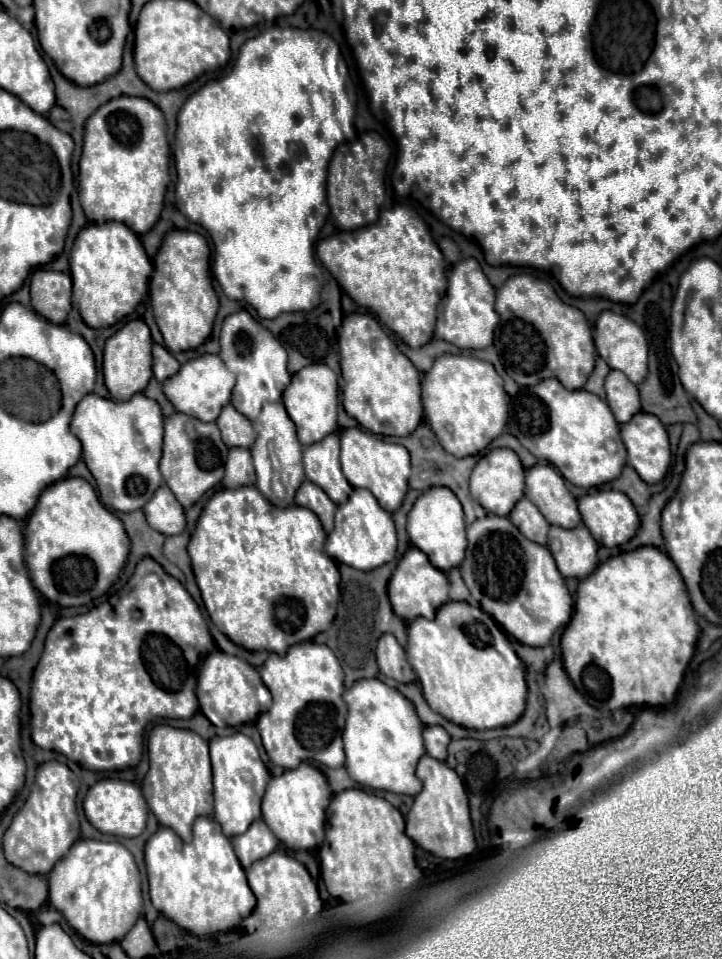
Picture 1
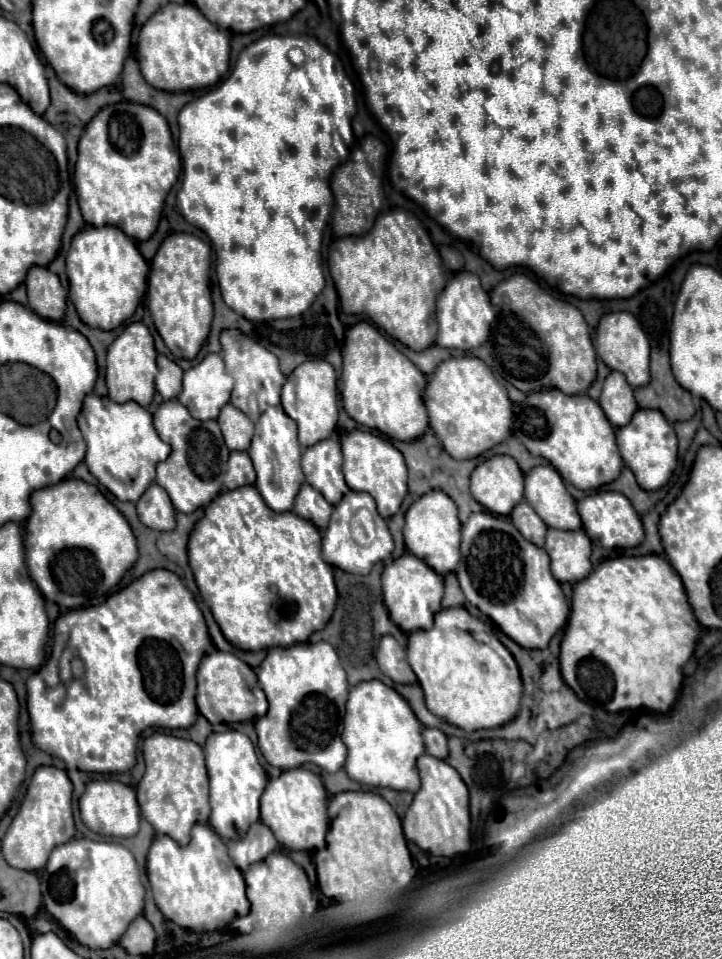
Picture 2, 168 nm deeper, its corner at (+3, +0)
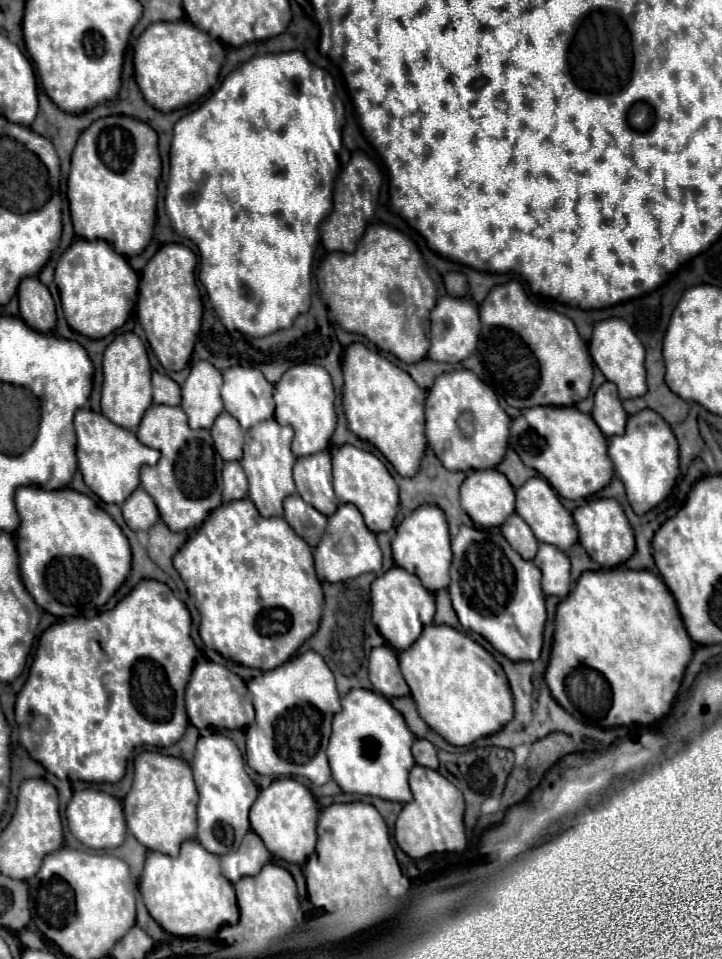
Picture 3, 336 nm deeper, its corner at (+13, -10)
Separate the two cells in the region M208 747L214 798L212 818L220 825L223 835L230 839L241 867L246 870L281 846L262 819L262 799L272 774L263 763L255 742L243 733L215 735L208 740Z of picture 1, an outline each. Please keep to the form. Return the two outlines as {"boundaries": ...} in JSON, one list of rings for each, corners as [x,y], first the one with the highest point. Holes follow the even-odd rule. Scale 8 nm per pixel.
{"boundaries":[[[[241,733],[215,735],[208,740],[213,783],[212,818],[220,825],[223,835],[231,839],[244,834],[255,820],[262,819],[262,799],[272,774],[263,763],[252,738]]],[[[263,819],[255,820],[244,834],[233,836],[230,842],[244,870],[249,869],[255,861],[271,855],[281,846]]]]}

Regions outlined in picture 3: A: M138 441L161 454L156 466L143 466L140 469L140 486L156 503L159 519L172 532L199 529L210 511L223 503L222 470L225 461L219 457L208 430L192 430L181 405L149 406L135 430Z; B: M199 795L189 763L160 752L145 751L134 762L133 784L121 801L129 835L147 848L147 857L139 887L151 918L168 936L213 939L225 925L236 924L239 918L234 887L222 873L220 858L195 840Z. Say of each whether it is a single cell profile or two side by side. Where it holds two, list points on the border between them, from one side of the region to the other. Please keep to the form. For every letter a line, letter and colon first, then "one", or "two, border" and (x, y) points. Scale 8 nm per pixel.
A: one
B: two, border (194, 839), (186, 839), (175, 856), (160, 851), (148, 852)

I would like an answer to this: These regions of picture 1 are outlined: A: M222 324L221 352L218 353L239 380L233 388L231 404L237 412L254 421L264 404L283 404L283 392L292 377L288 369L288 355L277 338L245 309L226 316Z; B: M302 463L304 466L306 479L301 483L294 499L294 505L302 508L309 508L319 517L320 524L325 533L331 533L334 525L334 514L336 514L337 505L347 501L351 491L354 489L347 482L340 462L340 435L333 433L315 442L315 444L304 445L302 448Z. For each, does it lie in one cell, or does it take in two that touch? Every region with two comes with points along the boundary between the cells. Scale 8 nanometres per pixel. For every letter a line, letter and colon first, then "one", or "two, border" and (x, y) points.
A: one
B: two, border (305, 479), (316, 483), (336, 505)

